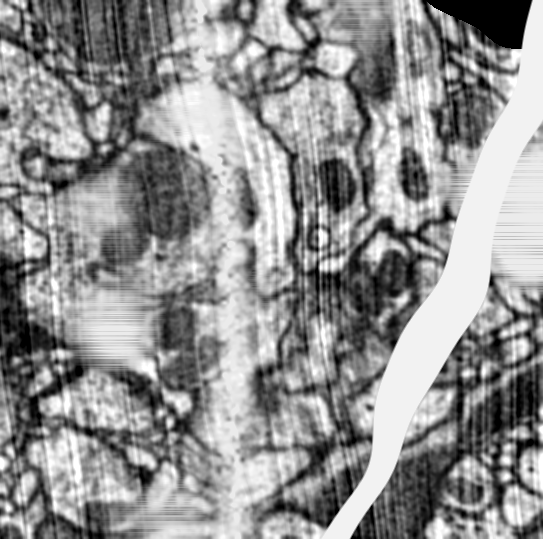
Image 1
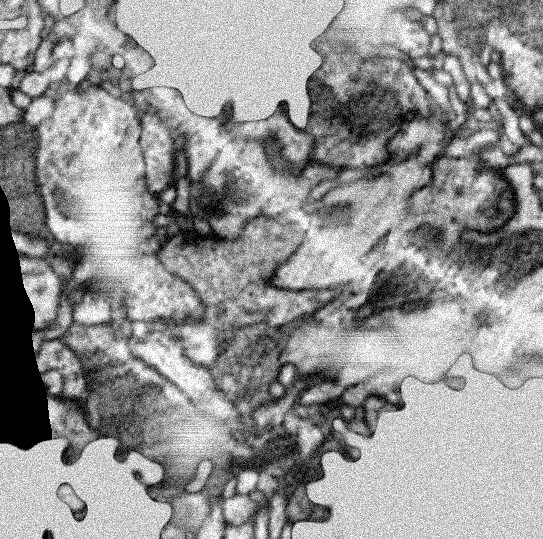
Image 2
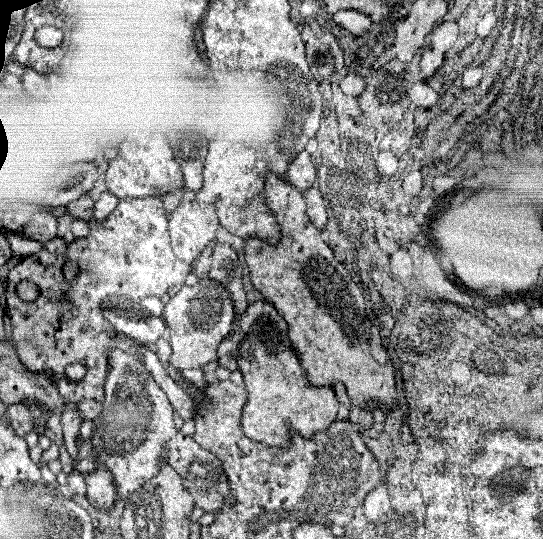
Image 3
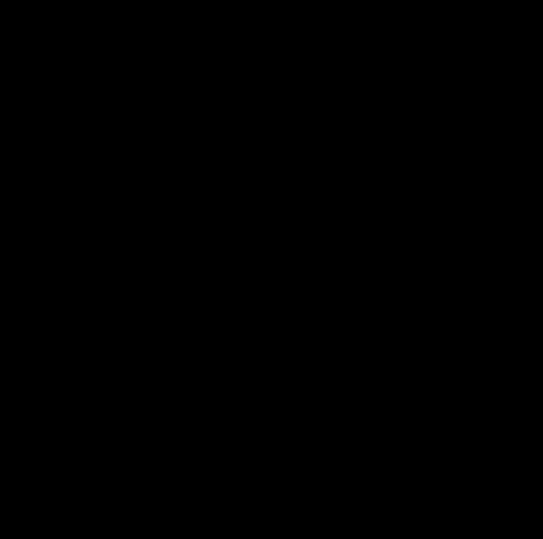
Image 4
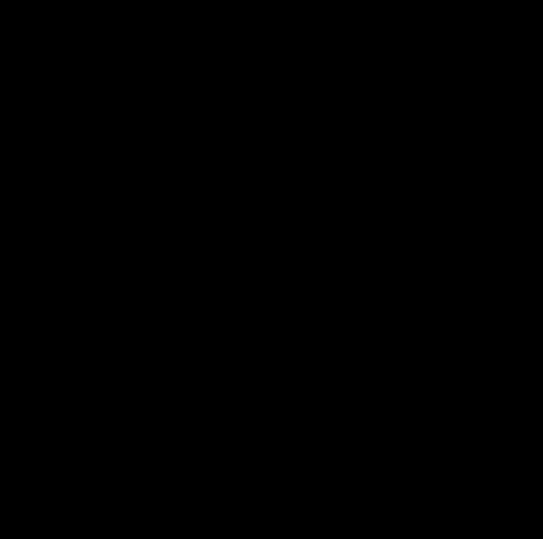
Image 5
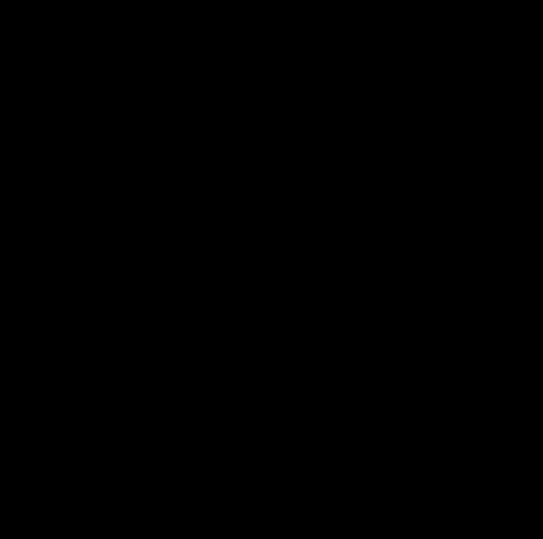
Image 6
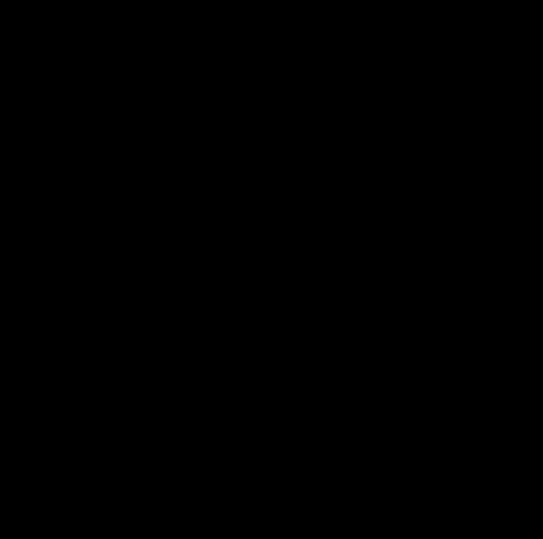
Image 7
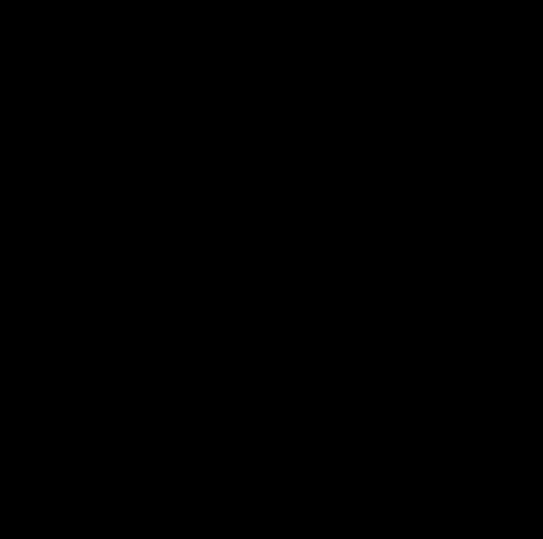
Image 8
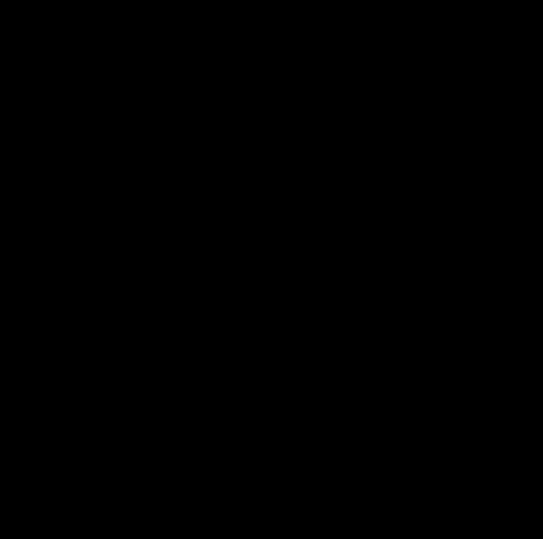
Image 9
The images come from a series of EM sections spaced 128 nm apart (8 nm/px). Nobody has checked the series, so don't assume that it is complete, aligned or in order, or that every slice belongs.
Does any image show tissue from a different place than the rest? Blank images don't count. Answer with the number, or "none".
3

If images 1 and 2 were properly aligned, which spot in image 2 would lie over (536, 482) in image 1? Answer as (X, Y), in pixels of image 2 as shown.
(227, 528)

